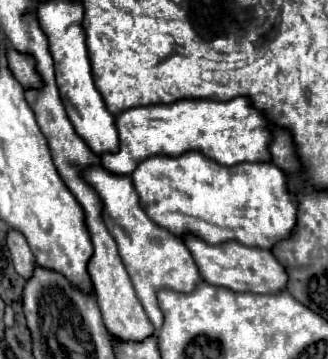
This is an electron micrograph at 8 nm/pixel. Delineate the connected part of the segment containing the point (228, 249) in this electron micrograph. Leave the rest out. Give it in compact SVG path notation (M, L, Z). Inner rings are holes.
M185 234L183 242L189 248L189 252L199 268L201 278L209 284L225 286L235 292L279 292L279 290L285 290L285 268L281 268L281 264L277 264L277 258L271 254L271 250L243 246L241 242L235 242L235 240L213 246L193 234Z

